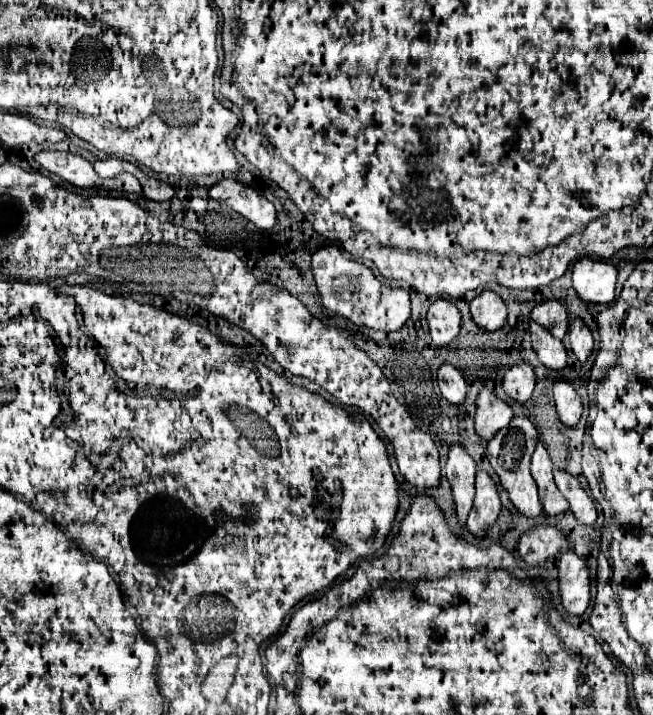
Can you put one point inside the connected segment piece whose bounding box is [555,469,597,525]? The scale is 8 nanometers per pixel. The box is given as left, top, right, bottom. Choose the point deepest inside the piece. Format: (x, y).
(582, 505)

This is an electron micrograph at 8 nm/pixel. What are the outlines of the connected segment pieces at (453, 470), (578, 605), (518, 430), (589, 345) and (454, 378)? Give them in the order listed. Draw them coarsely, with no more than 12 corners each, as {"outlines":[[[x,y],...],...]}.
{"outlines":[[[461,443],[449,445],[445,475],[459,523],[473,507],[477,463]],[[561,553],[563,607],[581,615],[591,601],[587,559]],[[527,417],[487,441],[487,459],[511,503],[541,513],[529,471],[539,439]],[[573,317],[569,327],[573,353],[585,361],[593,351],[593,333]],[[451,363],[439,367],[437,381],[447,401],[463,403],[467,383]]]}

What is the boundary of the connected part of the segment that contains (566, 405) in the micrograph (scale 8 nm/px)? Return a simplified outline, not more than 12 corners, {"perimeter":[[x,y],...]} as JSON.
{"perimeter":[[557,381],[553,397],[559,419],[575,425],[583,401],[569,381]]}

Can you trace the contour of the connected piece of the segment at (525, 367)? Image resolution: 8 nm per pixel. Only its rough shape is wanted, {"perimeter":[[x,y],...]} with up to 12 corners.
{"perimeter":[[519,361],[503,377],[503,389],[519,403],[535,389],[533,365]]}

